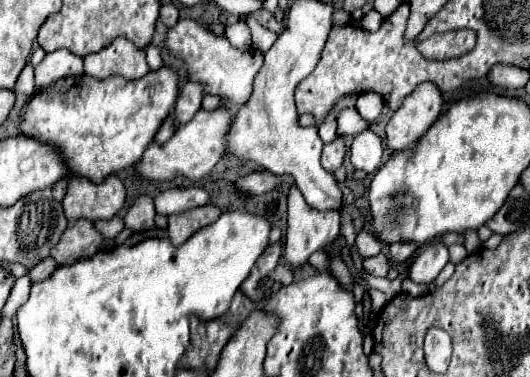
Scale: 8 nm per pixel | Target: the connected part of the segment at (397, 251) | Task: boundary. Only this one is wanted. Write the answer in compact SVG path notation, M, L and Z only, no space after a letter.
M401 240L401 242L391 244L389 254L391 254L391 260L393 260L393 262L405 262L409 256L413 256L413 252L415 252L417 248L419 248L419 246L417 246L415 242L405 242L405 240Z

